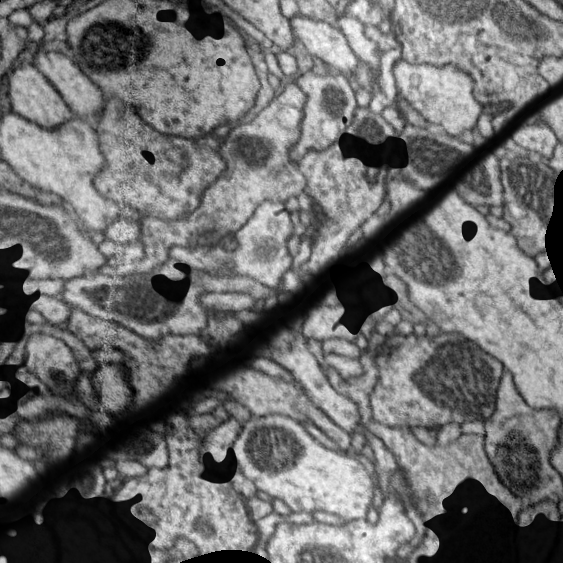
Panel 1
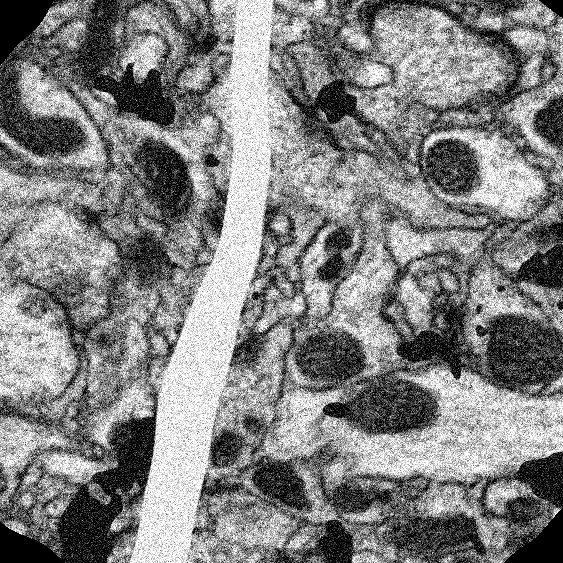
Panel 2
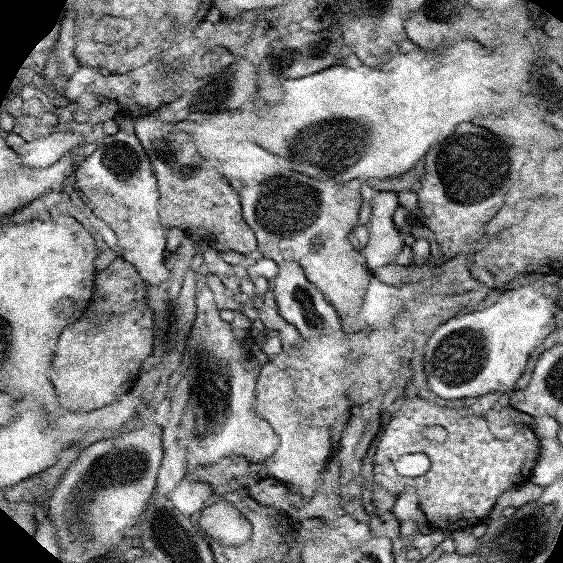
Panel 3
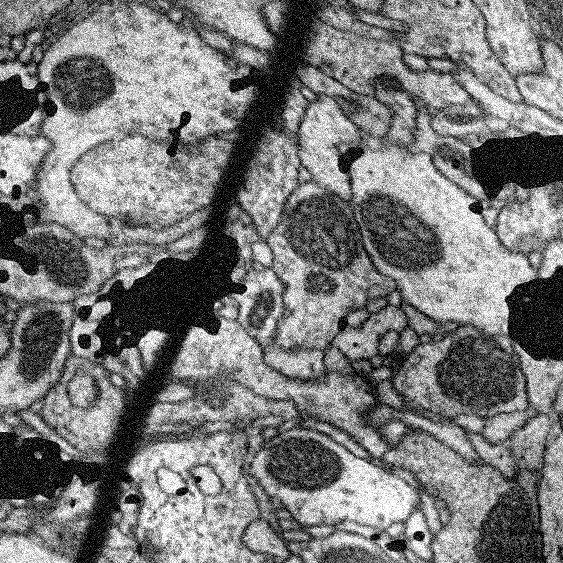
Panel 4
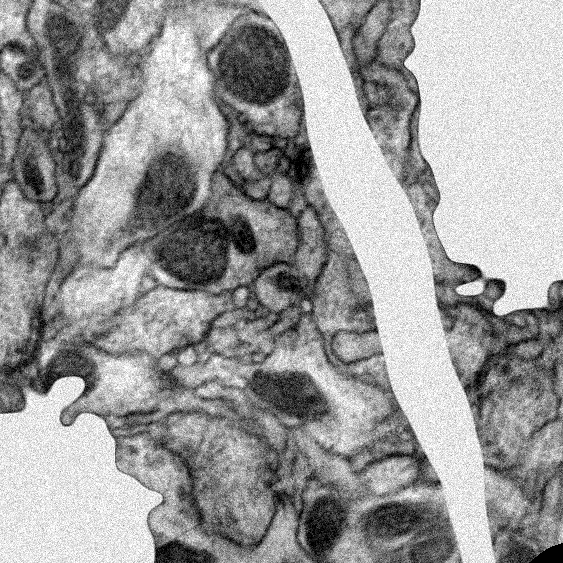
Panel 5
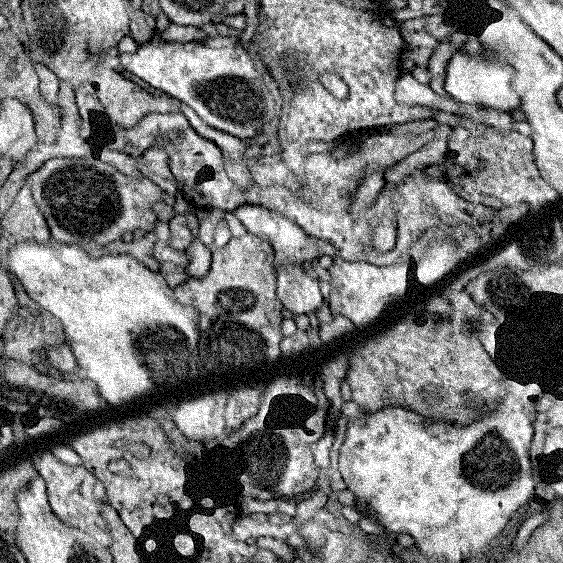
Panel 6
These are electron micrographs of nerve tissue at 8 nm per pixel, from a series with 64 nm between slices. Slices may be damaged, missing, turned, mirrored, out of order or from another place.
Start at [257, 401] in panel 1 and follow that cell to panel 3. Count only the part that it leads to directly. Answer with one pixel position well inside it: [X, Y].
[301, 393]

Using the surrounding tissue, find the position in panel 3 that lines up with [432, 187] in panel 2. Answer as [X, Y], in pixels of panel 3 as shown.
[429, 346]

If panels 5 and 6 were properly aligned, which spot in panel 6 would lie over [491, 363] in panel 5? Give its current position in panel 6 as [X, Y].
[454, 180]

